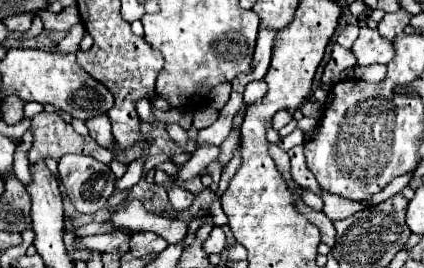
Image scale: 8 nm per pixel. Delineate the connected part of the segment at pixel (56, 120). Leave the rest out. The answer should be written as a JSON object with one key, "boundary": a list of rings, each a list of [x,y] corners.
{"boundary":[[[39,113],[31,119],[33,145],[27,153],[29,163],[35,165],[39,159],[55,159],[59,161],[65,153],[81,153],[91,155],[101,163],[111,163],[113,153],[109,149],[99,147],[91,137],[81,137],[59,113]]]}

